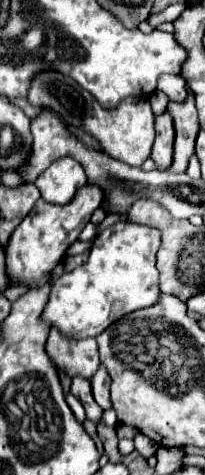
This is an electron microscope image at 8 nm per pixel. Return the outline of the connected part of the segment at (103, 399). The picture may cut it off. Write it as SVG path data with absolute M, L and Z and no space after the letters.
M100 367L100 371L90 379L92 383L92 393L94 393L94 399L96 403L108 411L112 409L112 403L110 403L110 395L108 395L108 387L110 387L110 379L108 379L108 373L104 371L104 367Z

